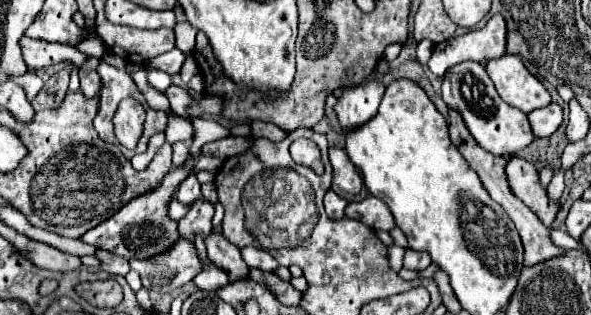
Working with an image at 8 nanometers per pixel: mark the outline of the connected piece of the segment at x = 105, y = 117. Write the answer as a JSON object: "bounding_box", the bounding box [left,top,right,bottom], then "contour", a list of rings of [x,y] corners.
{"bounding_box":[95,59,145,145],"contour":[[[101,59],[97,73],[101,77],[101,95],[99,95],[99,113],[95,117],[95,131],[99,133],[99,137],[105,143],[117,145],[118,141],[113,137],[115,133],[113,133],[111,121],[113,121],[113,115],[115,115],[119,103],[125,97],[133,97],[141,103],[145,103],[145,99],[139,93],[139,89],[135,87],[135,83],[127,71],[119,71]]]}

